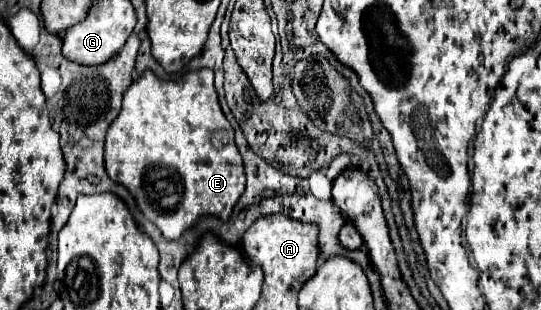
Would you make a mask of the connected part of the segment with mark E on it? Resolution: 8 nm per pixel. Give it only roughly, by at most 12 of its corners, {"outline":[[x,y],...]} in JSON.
{"outline":[[145,71],[107,175],[179,239],[227,221],[243,157],[213,71]]}

